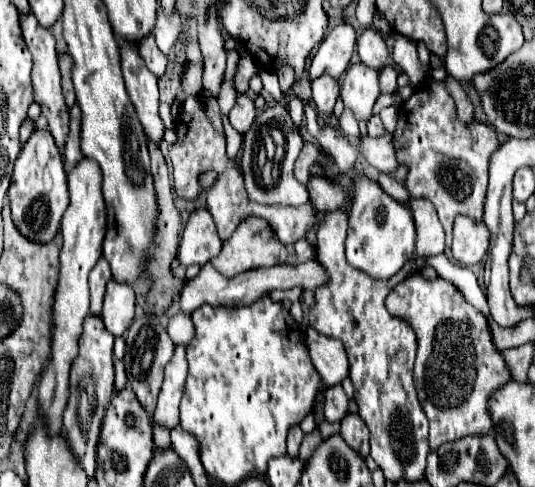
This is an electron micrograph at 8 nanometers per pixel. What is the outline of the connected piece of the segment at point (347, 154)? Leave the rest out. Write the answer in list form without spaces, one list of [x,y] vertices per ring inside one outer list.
[[[304,104],[304,112],[306,112],[306,124],[308,124],[308,132],[310,136],[316,140],[316,144],[334,158],[338,172],[348,172],[354,162],[356,162],[356,148],[350,144],[350,140],[346,136],[340,134],[338,128],[334,126],[318,126],[316,122],[316,110],[310,108],[308,104]]]

